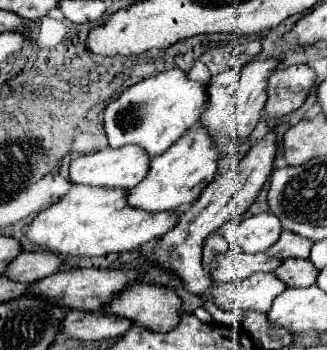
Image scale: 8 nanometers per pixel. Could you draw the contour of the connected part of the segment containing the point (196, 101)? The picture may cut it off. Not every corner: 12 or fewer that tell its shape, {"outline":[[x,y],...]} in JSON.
{"outline":[[179,68],[127,86],[105,108],[111,148],[163,154],[207,108]]}

